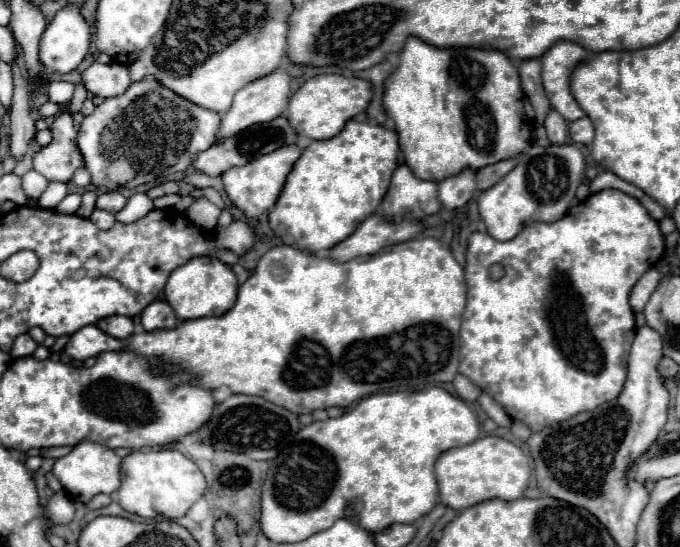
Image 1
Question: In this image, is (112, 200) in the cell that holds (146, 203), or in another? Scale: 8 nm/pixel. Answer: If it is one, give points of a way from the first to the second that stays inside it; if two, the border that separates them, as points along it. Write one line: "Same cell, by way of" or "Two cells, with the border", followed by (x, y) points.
Two cells, with the border (115, 214), (118, 213), (118, 211), (121, 211), (126, 206), (127, 199)

